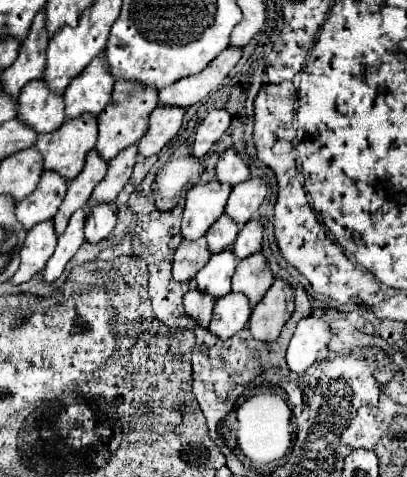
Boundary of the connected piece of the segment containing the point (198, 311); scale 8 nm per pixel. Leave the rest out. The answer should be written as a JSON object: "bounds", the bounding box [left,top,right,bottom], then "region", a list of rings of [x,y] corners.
{"bounds":[184,286,214,328],"region":[[[192,286],[184,294],[184,308],[186,308],[188,316],[194,318],[202,328],[208,328],[208,324],[210,324],[212,306],[214,306],[212,296],[208,296],[208,292],[200,292],[196,286]]]}

